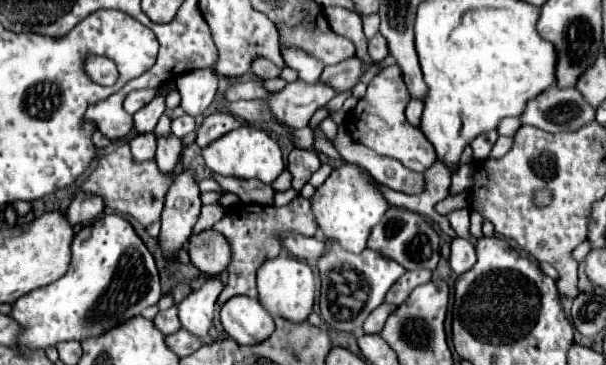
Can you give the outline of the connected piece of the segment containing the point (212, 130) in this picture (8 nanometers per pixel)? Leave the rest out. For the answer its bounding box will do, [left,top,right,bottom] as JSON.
[196,113,248,149]

